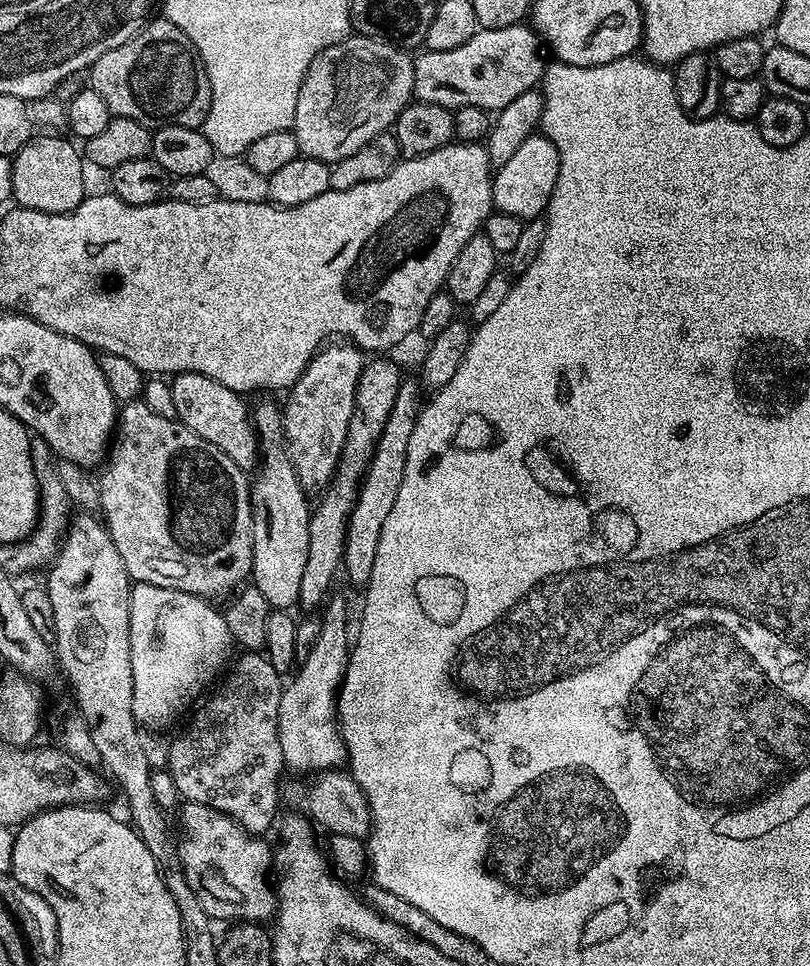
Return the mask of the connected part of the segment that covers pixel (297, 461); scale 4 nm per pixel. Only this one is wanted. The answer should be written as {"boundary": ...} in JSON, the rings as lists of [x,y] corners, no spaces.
{"boundary":[[[332,343],[321,347],[312,357],[306,370],[287,391],[282,406],[285,448],[299,484],[310,496],[319,495],[332,481],[350,418],[355,415],[357,384],[366,363],[363,351],[355,344]]]}

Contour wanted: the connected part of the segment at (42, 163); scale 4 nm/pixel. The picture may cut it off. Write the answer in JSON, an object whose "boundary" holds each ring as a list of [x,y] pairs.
{"boundary":[[[60,134],[50,135],[54,136],[33,135],[32,139],[26,142],[26,146],[22,146],[22,150],[18,150],[15,156],[11,157],[12,177],[14,178],[12,200],[21,208],[29,208],[39,212],[49,212],[50,214],[72,212],[84,201],[86,195],[86,189],[84,189],[86,164],[82,159],[81,149],[71,139],[68,139],[69,141],[63,140],[62,137],[58,136]]]}

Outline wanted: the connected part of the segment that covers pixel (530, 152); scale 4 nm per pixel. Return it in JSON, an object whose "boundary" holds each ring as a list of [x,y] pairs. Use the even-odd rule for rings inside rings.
{"boundary":[[[534,134],[514,150],[514,155],[495,169],[492,177],[492,207],[497,212],[514,214],[514,218],[525,222],[543,217],[558,182],[560,155],[558,146],[542,134]]]}

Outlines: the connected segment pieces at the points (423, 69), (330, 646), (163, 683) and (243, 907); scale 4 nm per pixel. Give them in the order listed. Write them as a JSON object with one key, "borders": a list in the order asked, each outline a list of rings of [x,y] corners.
{"borders":[[[[524,22],[505,28],[480,28],[470,42],[462,42],[455,50],[424,50],[420,54],[414,60],[415,99],[453,110],[466,106],[499,110],[510,106],[518,94],[533,91],[541,83],[546,67],[542,41]]],[[[335,596],[323,605],[322,634],[318,634],[318,642],[314,642],[314,650],[310,650],[306,662],[295,669],[293,680],[284,684],[282,702],[278,706],[278,742],[282,742],[285,765],[292,767],[293,764],[307,774],[339,769],[348,758],[336,714],[340,685],[350,659],[348,604],[342,597]]],[[[132,584],[130,670],[134,678],[134,718],[141,729],[164,730],[160,728],[187,713],[209,691],[208,683],[221,675],[229,659],[228,647],[233,647],[234,641],[223,611],[216,607],[204,597],[182,590]]],[[[191,802],[185,803],[184,808],[184,841],[179,841],[180,860],[184,864],[184,873],[186,874],[186,882],[190,882],[190,890],[194,890],[194,895],[198,897],[198,902],[202,902],[202,910],[206,910],[206,914],[212,917],[213,921],[228,920],[227,922],[268,922],[275,917],[278,911],[278,901],[274,891],[273,881],[268,881],[268,875],[273,875],[274,872],[274,848],[270,843],[267,844],[267,839],[261,838],[259,835],[247,832],[242,825],[234,822],[234,818],[230,818],[226,814],[222,814],[218,810],[214,810],[205,804],[194,804]]]]}

